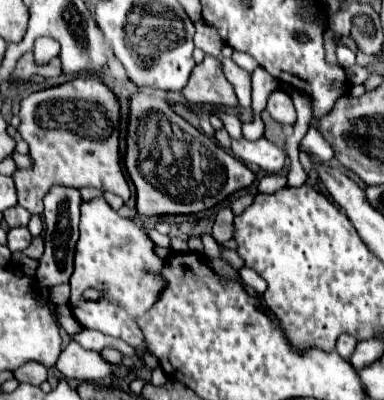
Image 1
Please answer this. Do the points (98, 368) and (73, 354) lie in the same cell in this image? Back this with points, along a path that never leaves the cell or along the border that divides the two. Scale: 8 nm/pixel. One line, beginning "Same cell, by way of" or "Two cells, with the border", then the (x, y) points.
Same cell, by way of (86, 361)

